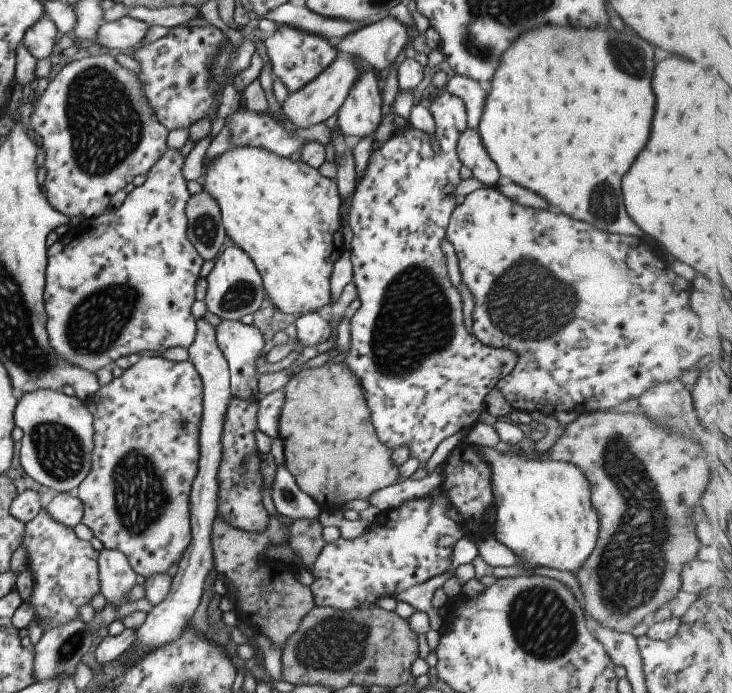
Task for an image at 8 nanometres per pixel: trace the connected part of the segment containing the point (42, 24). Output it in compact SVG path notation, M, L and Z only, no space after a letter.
M45 15L27 29L23 35L23 43L32 56L45 59L53 54L58 34L59 30L54 25L54 21Z

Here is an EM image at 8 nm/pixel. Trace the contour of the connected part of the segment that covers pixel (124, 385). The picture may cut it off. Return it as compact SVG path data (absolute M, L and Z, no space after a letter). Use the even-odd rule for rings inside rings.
M150 354L148 357L142 357L125 371L119 372L119 377L114 377L111 383L101 386L98 392L91 395L85 402L85 405L93 418L94 450L92 450L92 468L89 468L88 476L74 491L76 498L84 505L81 523L91 530L105 548L122 552L138 576L150 578L156 574L164 574L168 572L170 566L179 564L192 540L189 500L200 458L200 422L203 412L202 379L188 359L184 362L172 362L161 354Z

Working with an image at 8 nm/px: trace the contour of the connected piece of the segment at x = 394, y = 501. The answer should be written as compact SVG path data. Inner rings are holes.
M442 465L432 470L428 476L424 476L422 480L412 480L410 477L400 484L390 485L374 495L368 496L367 501L370 506L378 508L381 512L388 509L396 509L398 506L412 500L412 498L425 497L432 490L442 489Z

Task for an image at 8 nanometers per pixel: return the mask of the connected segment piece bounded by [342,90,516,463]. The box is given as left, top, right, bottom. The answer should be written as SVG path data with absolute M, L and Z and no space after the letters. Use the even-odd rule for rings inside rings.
M444 90L434 98L434 101L430 103L427 109L434 118L435 137L428 136L428 132L422 132L422 130L418 130L412 125L394 132L382 144L381 148L372 152L363 176L359 180L358 186L356 186L348 217L348 223L353 232L349 251L353 266L352 281L356 285L357 298L361 300L361 306L350 319L350 346L346 351L345 359L342 361L342 364L348 368L348 372L352 372L352 376L356 376L356 380L360 380L360 388L364 390L364 400L370 412L370 420L372 426L376 429L380 442L390 450L395 450L403 445L408 446L410 458L417 458L420 463L428 462L440 442L454 436L454 434L465 434L466 430L470 430L476 422L479 422L478 416L482 414L486 407L486 395L497 385L499 380L508 376L508 373L512 372L512 369L516 366L516 352L512 352L510 349L502 350L487 347L475 335L466 331L462 316L462 298L458 288L451 283L448 276L446 256L444 256L441 249L450 216L454 208L456 208L454 192L461 182L459 170L463 164L460 162L457 153L457 142L460 140L462 132L468 128L464 100L458 98L458 96L452 96L450 92ZM433 140L438 141L440 144L438 152L432 148Z

